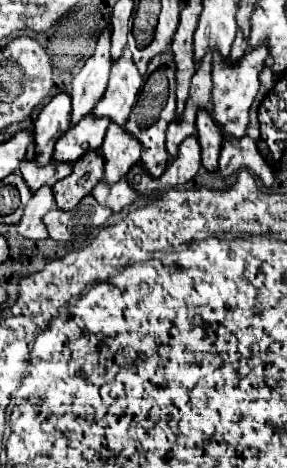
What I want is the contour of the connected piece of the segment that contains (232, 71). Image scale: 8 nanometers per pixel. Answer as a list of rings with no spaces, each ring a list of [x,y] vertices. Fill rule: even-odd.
[[[257,46],[243,56],[239,66],[227,66],[227,62],[219,62],[219,54],[213,54],[213,108],[211,118],[219,126],[221,134],[227,138],[243,138],[247,134],[249,124],[249,108],[259,92],[259,72],[265,66],[267,46]]]

